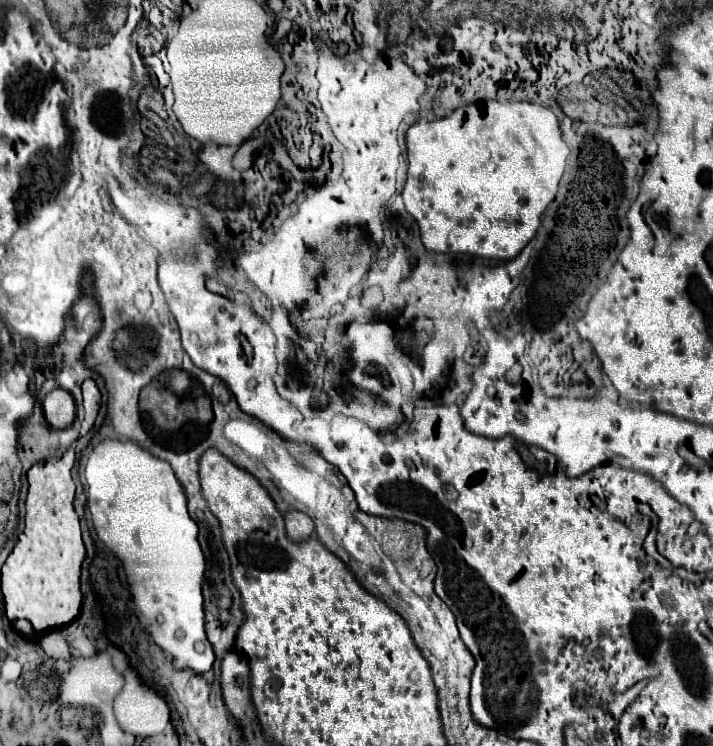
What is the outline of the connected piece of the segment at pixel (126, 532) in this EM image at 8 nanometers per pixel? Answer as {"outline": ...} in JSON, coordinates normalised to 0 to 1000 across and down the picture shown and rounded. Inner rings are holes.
{"outline":[[[146,588],[140,591],[132,605],[123,610],[121,615],[121,623],[118,623],[118,639],[121,639],[121,647],[123,647],[123,682],[129,688],[129,701],[135,706],[135,714],[137,720],[149,728],[149,733],[154,739],[163,741],[163,747],[174,755],[174,765],[177,765],[177,773],[180,773],[180,782],[182,782],[182,792],[185,792],[185,822],[194,827],[194,832],[202,838],[202,846],[213,851],[213,857],[219,859],[219,865],[224,865],[236,878],[244,881],[244,889],[252,894],[252,897],[272,897],[278,902],[289,902],[297,897],[297,889],[300,889],[300,870],[286,849],[286,819],[283,819],[283,771],[286,771],[286,744],[281,739],[281,731],[278,731],[278,704],[266,696],[264,690],[264,682],[261,682],[261,664],[258,664],[258,655],[252,650],[252,645],[247,642],[241,626],[227,618],[227,615],[216,615],[208,605],[199,605],[196,597],[191,597],[188,591],[165,591],[165,588]]]}

